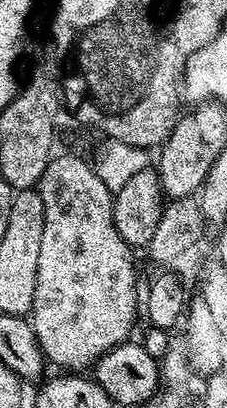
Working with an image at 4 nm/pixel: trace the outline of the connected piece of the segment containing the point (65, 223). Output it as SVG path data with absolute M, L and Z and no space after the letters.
M63 152L58 156L52 157L48 166L41 175L37 185L39 195L41 196L41 204L45 204L45 228L41 228L41 253L37 259L37 286L33 292L33 304L31 305L31 313L29 321L33 332L39 341L39 347L43 350L43 357L50 363L51 361L61 367L61 370L69 372L81 372L83 368L92 367L96 359L100 358L105 352L111 350L115 346L121 346L124 342L132 337L131 329L135 326L135 309L141 306L141 290L135 287L135 258L133 248L129 244L125 244L125 240L121 240L121 232L117 232L117 228L113 224L113 208L115 207L115 199L113 192L105 186L101 176L95 170L94 165L90 161L78 158L75 152Z

